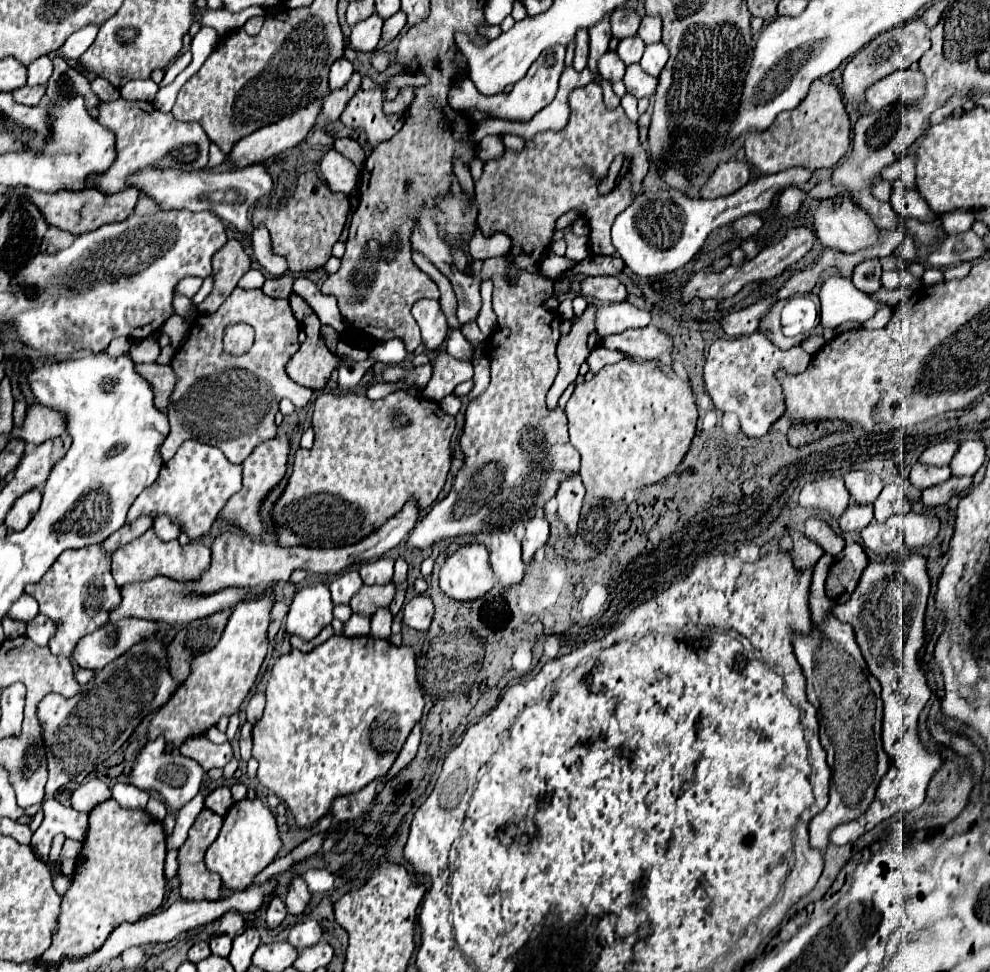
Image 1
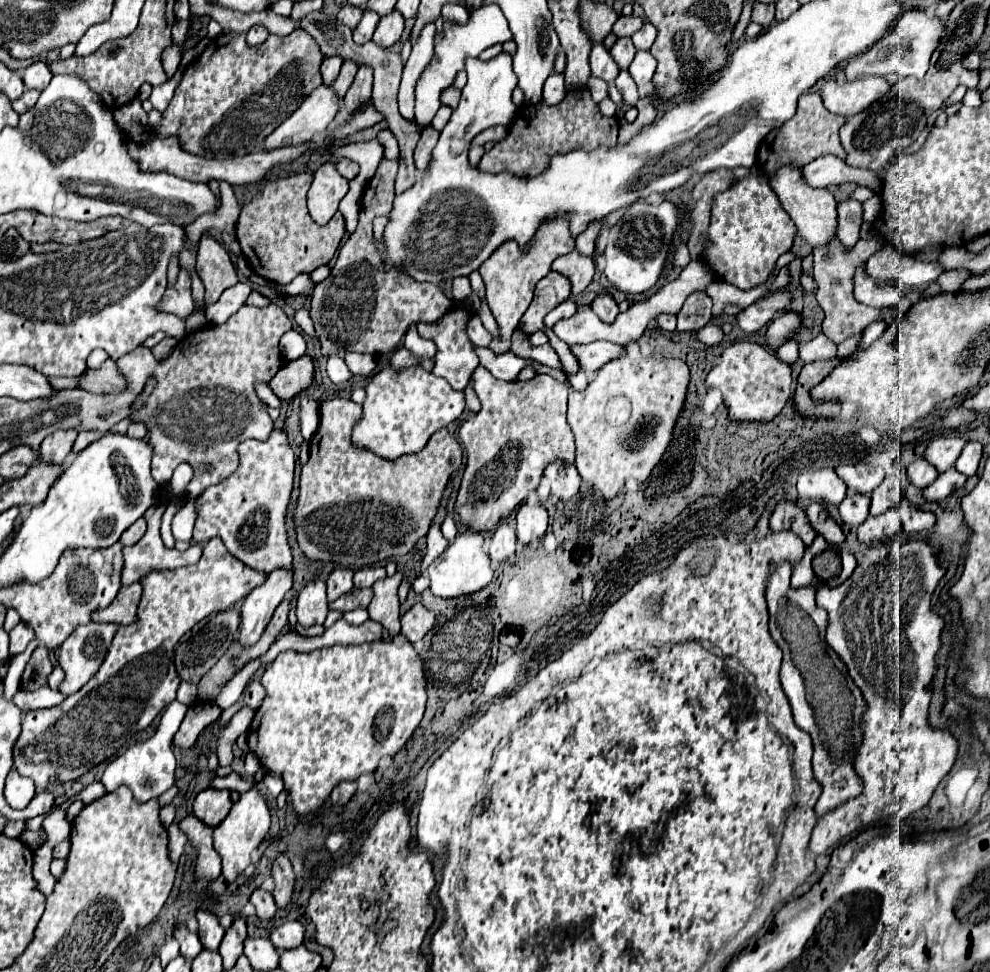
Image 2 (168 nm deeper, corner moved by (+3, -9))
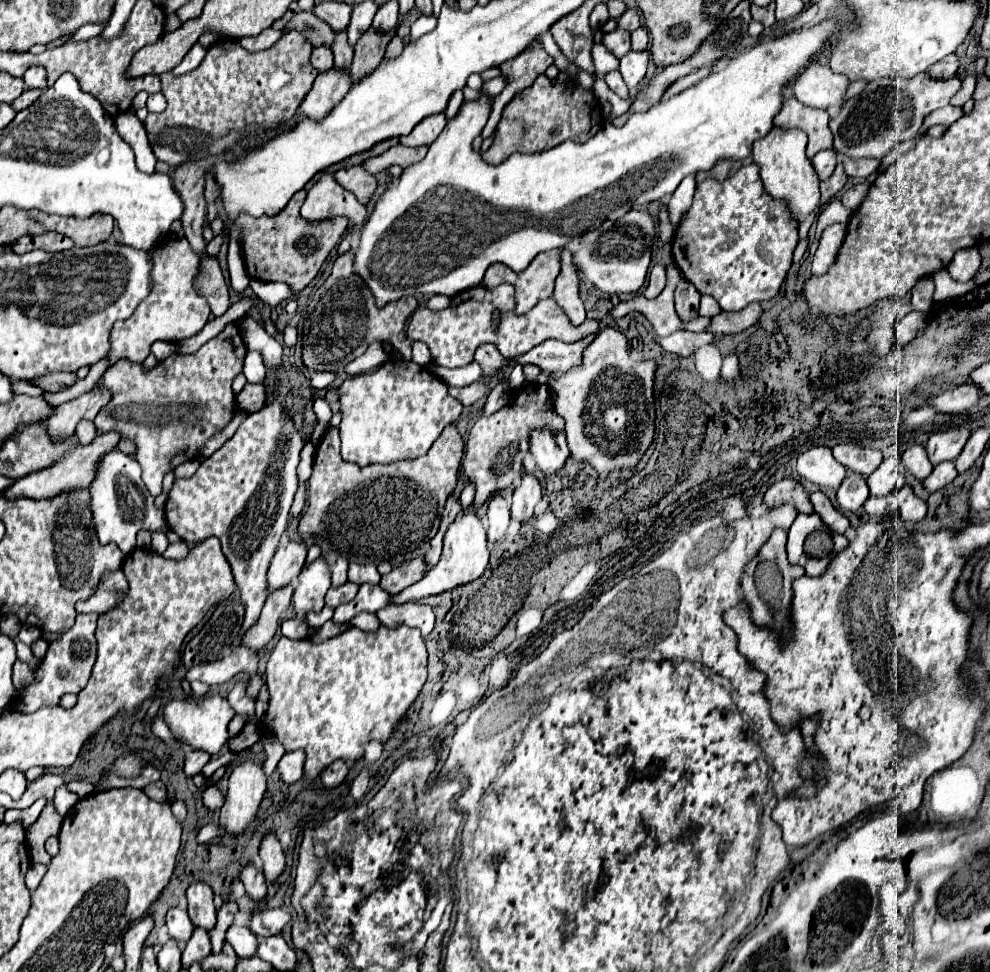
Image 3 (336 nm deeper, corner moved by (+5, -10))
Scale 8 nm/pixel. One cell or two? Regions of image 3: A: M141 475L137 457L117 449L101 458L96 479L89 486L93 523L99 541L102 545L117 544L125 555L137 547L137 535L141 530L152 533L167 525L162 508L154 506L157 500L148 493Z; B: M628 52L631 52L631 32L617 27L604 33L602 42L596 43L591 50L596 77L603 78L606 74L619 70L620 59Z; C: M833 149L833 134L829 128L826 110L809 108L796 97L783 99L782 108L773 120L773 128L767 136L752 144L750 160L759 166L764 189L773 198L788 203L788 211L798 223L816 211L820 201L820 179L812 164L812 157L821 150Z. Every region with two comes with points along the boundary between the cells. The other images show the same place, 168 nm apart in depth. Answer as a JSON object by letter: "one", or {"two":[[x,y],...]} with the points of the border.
{"A":"one","B":{"two":[[600,43],[610,51],[619,59]]},"C":{"two":[[773,125],[783,128],[797,127],[800,129],[806,136],[805,153],[811,158]]}}

